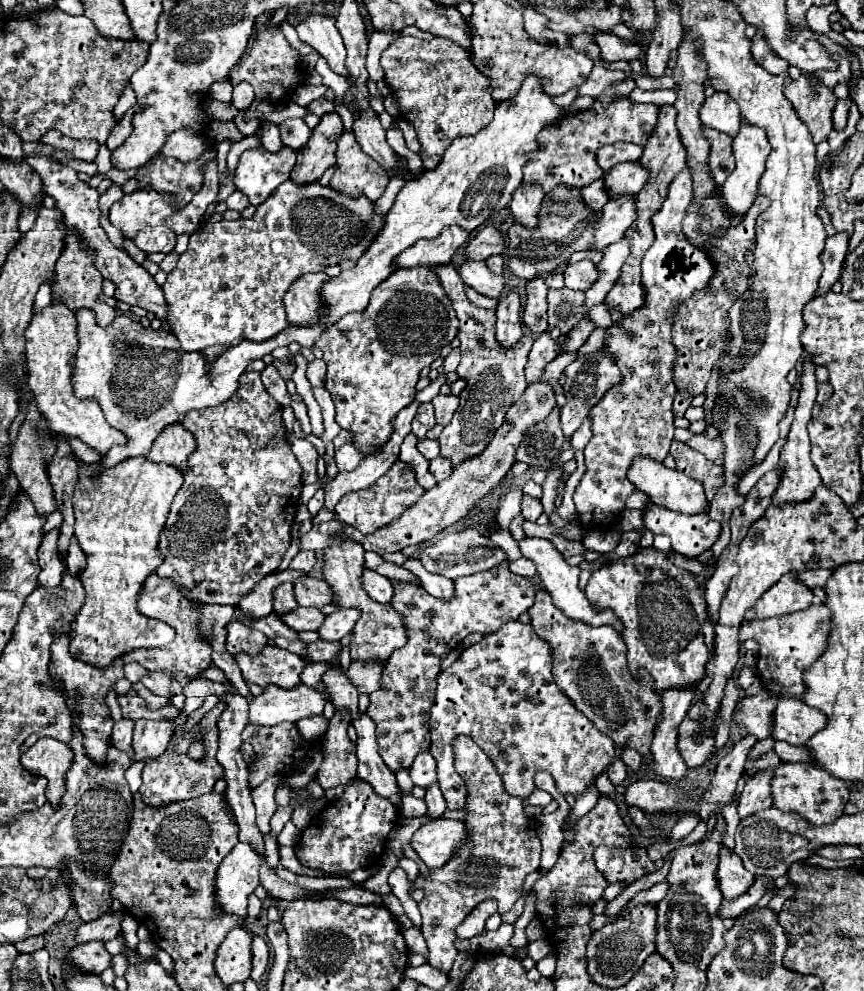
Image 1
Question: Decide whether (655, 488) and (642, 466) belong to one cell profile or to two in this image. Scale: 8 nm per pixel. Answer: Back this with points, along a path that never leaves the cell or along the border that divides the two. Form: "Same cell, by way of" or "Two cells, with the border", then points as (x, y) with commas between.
Same cell, by way of (651, 477)

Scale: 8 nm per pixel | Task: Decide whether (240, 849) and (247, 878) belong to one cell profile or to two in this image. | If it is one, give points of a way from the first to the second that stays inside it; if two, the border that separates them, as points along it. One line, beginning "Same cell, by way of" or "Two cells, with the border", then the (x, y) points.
Same cell, by way of (241, 864)

